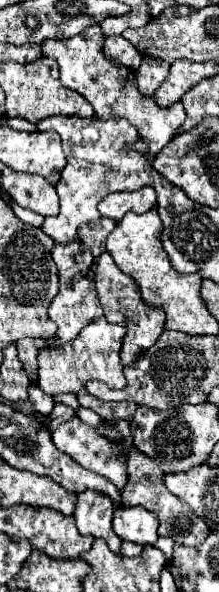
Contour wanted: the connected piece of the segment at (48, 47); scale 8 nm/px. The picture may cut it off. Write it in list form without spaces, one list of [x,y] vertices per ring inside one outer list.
[[[91,26],[83,30],[79,36],[73,36],[69,40],[47,40],[41,44],[41,48],[45,56],[51,56],[59,62],[61,84],[85,96],[85,100],[93,106],[97,118],[125,118],[137,128],[139,136],[143,136],[143,140],[147,140],[151,148],[151,156],[149,156],[151,160],[173,138],[179,124],[183,124],[185,110],[181,102],[175,102],[169,108],[161,108],[153,102],[151,96],[143,96],[137,88],[135,70],[127,66],[115,66],[103,54],[103,42],[105,42],[105,36],[101,28]]]

